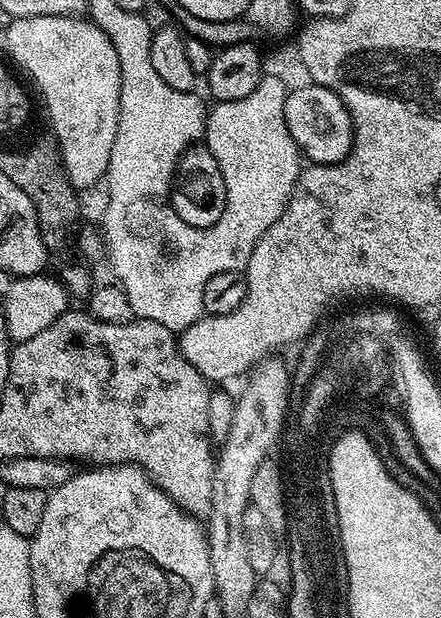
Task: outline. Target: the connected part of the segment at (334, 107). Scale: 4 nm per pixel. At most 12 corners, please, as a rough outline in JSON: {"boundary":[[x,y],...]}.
{"boundary":[[290,89],[283,111],[312,165],[351,151],[352,117],[331,89]]}

